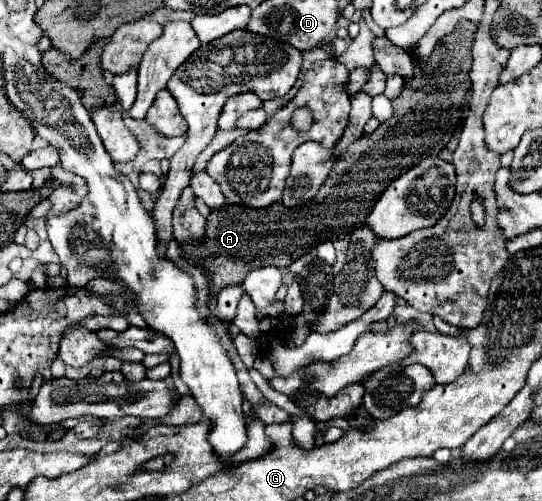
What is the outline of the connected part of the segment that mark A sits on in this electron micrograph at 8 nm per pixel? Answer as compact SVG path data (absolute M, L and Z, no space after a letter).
M462 20L456 24L452 34L436 44L424 74L420 74L416 66L416 76L404 84L400 98L392 102L392 118L382 122L376 132L360 136L342 152L342 156L334 162L322 190L312 202L306 202L302 208L286 208L282 202L276 202L260 210L232 204L212 210L202 248L182 246L192 264L210 270L210 292L218 294L224 286L242 284L244 276L254 268L288 268L296 258L308 254L314 246L352 234L366 224L374 202L390 186L390 182L400 176L400 172L418 166L428 156L440 154L450 138L458 136L468 114L468 70L472 66L470 48L474 34L476 24Z

